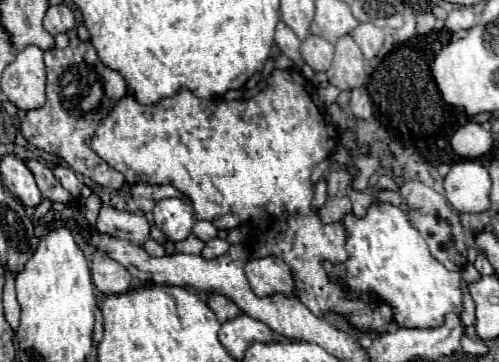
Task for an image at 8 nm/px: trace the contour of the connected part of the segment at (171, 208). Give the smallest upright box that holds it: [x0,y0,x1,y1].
[153,198,195,240]

